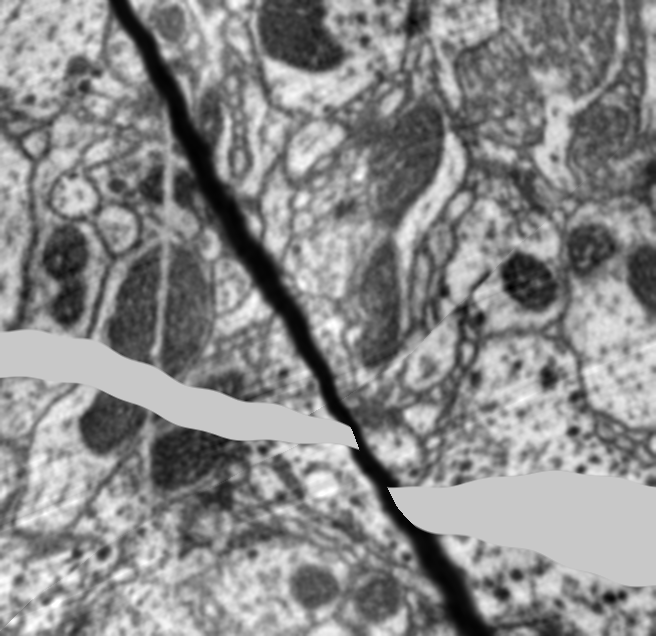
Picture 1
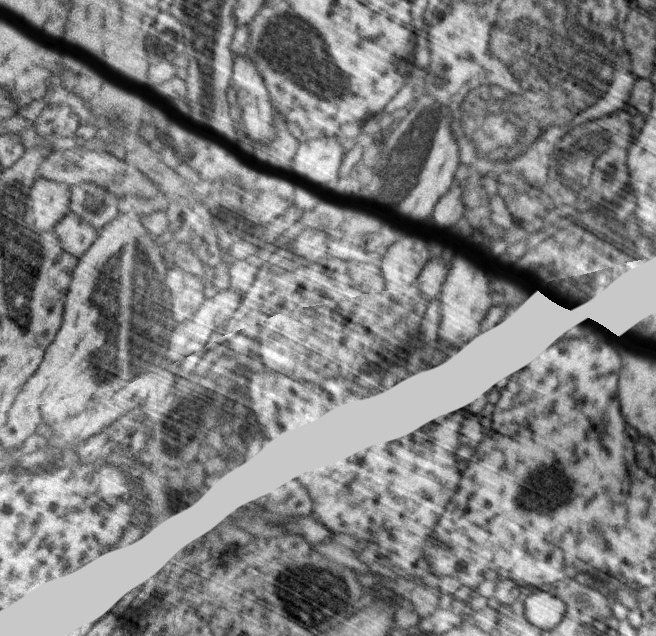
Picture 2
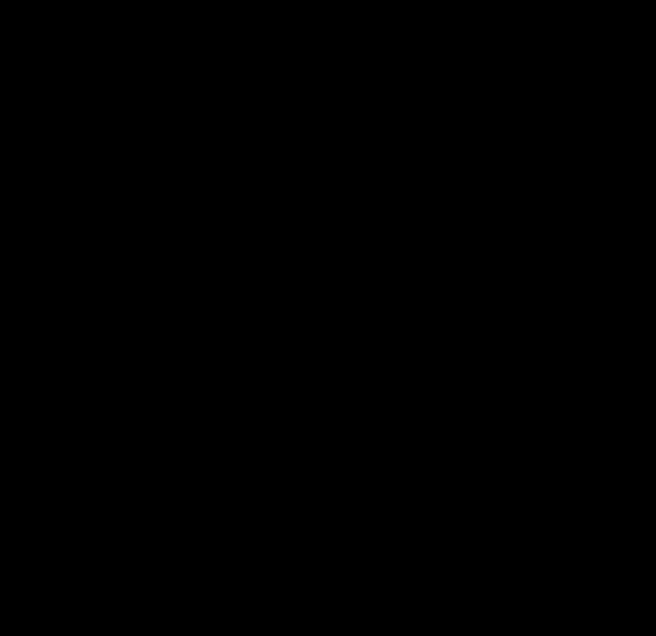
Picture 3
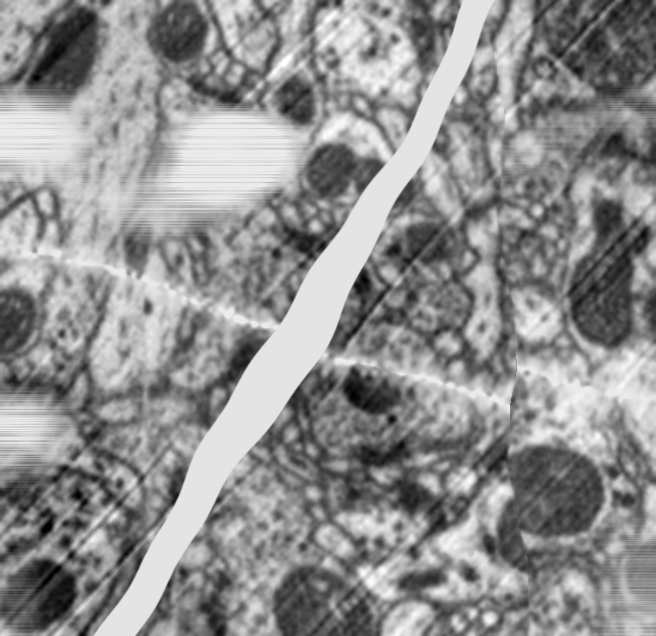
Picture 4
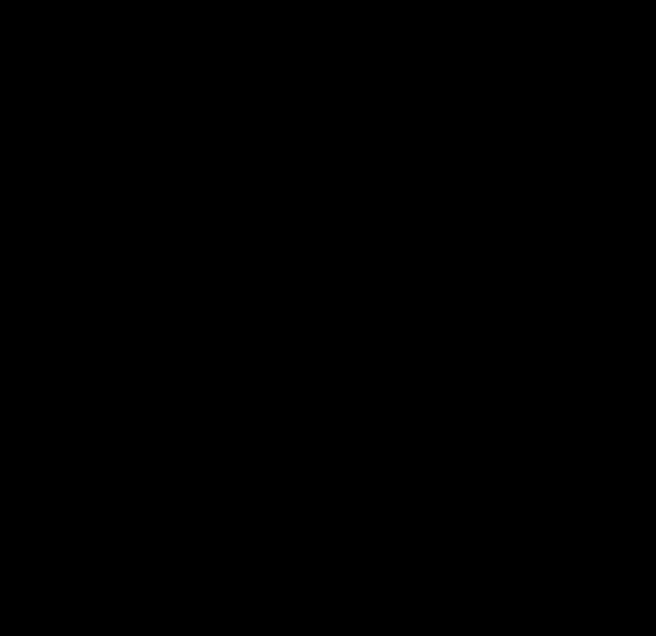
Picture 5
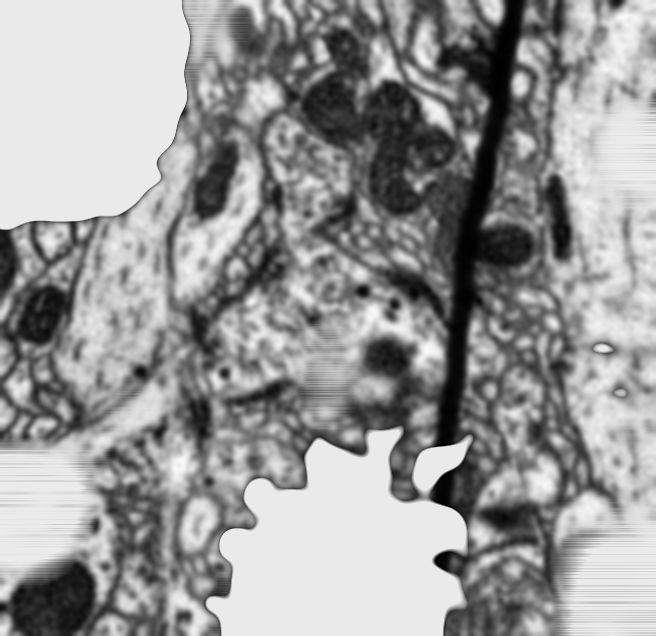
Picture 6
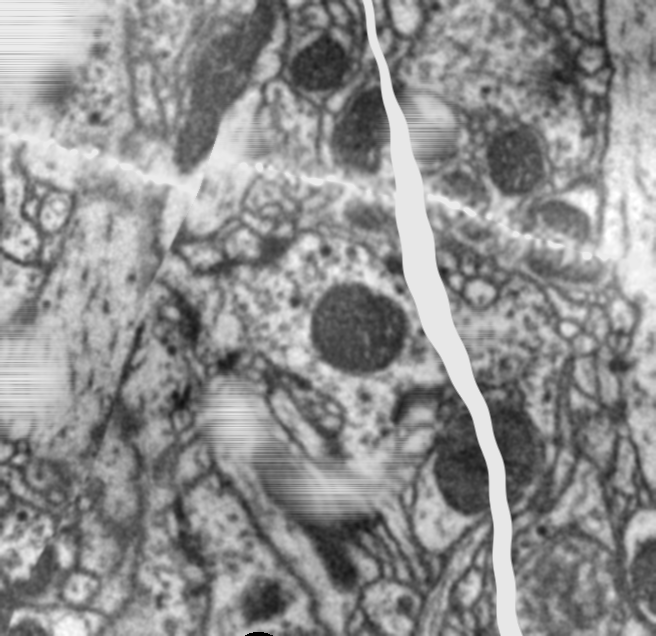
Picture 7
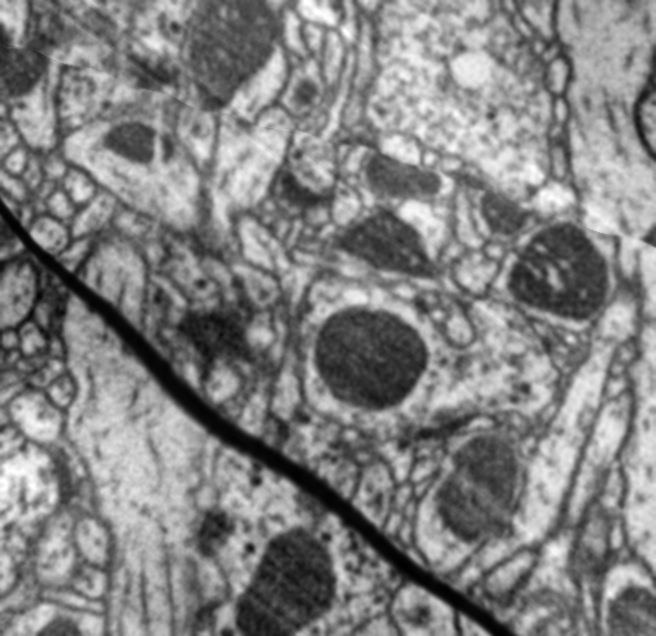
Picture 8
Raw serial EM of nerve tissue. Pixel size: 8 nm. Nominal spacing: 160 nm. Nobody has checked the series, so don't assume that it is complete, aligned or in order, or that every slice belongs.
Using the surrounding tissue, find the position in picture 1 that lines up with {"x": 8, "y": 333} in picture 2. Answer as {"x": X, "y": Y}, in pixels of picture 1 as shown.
{"x": 40, "y": 320}

